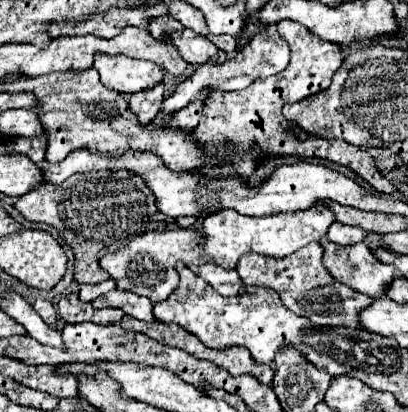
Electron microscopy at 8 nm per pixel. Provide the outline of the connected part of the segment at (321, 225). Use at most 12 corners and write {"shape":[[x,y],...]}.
{"shape":[[325,205],[261,219],[209,215],[203,253],[235,269],[245,253],[287,257],[319,241]]}

